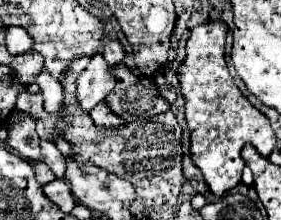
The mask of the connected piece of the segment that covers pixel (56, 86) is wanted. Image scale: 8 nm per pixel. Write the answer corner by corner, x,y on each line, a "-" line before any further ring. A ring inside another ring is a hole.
42,71
38,77
36,77
36,83
40,85
40,91
44,95
44,109
48,113
62,113
64,111
64,89
60,85
60,81
56,81
54,77
50,77
50,73

